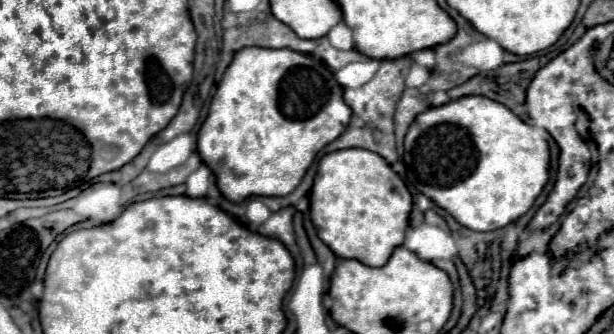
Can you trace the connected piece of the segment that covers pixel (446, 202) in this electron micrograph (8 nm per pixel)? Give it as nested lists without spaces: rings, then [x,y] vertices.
[[[481,95],[461,97],[417,115],[405,135],[403,161],[407,165],[407,179],[415,189],[473,231],[495,231],[525,215],[547,185],[551,167],[549,145],[543,133],[523,123],[505,105]]]

